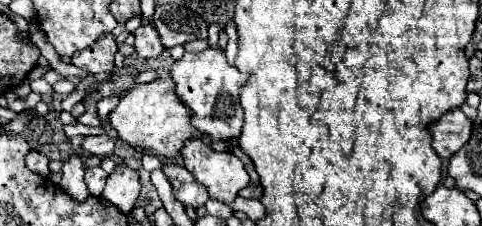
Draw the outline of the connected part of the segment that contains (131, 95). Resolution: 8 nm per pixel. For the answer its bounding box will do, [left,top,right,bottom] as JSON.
[109,77,203,161]

